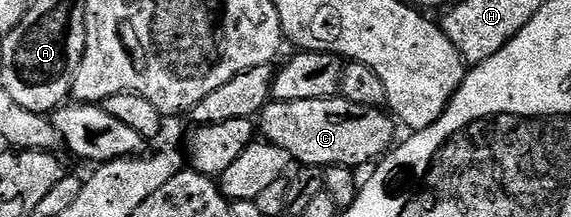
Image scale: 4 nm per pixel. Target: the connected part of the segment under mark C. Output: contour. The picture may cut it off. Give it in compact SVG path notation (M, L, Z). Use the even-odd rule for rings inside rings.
M342 96L292 102L272 100L257 118L258 129L266 141L280 146L294 161L296 158L307 166L318 168L356 168L366 162L374 163L392 149L396 141L394 125L396 123L386 109L353 104Z

